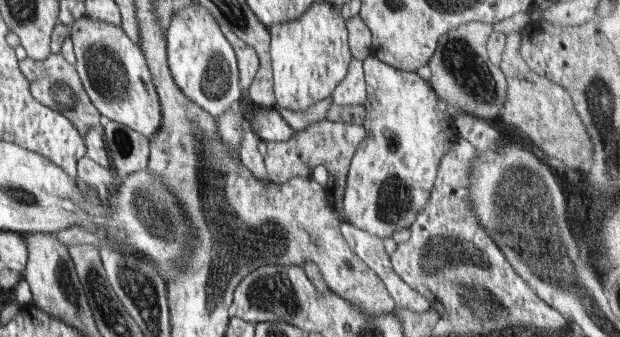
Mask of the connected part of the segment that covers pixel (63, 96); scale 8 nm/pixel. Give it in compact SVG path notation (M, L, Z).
M49 54L47 59L34 60L27 56L19 62L19 69L29 81L29 91L33 97L43 105L61 112L84 137L87 130L99 125L104 120L99 110L92 104L88 93L83 88L81 79L76 71L76 67L71 65L62 55Z

